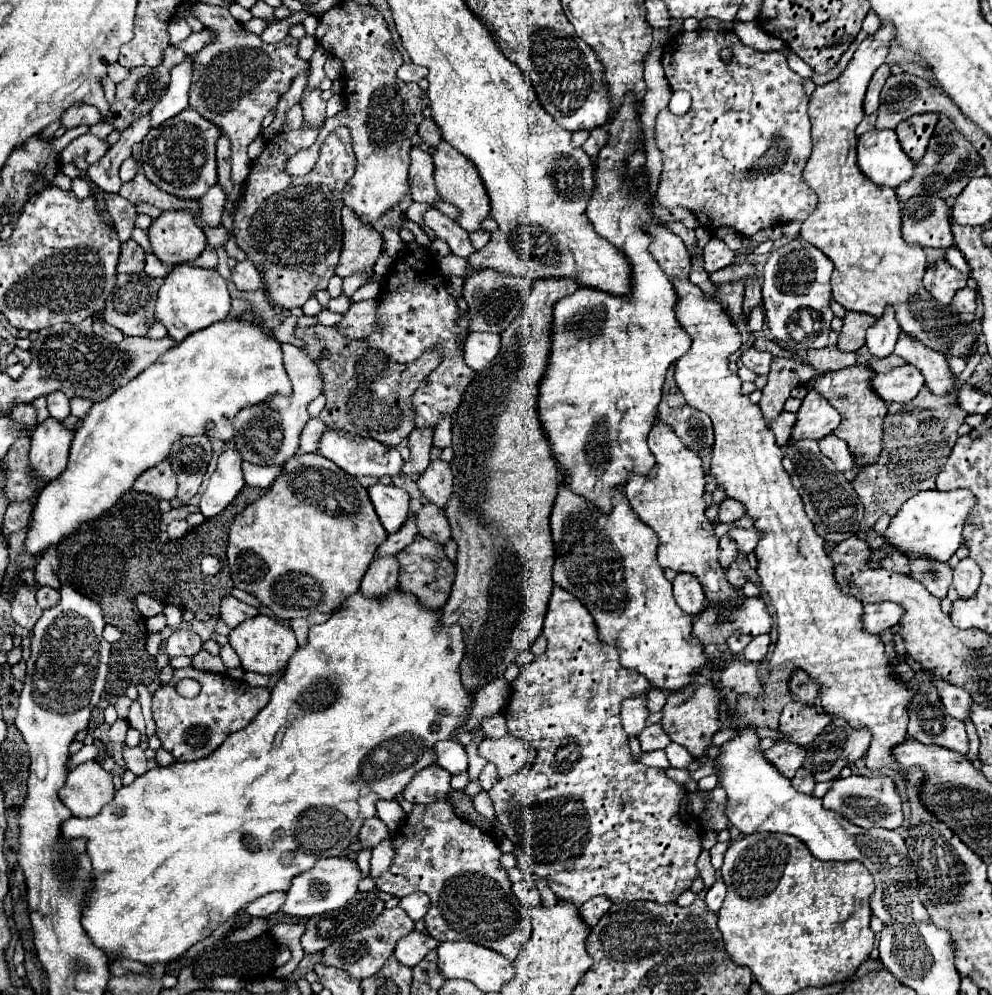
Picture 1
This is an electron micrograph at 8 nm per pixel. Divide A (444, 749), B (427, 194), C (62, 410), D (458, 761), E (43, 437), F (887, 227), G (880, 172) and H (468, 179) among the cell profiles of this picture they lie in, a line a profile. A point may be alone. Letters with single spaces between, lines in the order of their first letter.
A D
B
C
E
F
G
H

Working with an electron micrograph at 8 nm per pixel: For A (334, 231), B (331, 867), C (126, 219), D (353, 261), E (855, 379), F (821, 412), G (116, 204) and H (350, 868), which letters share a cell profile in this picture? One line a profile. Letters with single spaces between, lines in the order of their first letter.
A
B H
C G
D
E
F

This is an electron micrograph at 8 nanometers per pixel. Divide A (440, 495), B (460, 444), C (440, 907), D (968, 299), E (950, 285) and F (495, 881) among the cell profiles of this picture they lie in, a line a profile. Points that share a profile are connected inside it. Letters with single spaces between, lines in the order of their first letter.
A
B
C F
D
E

